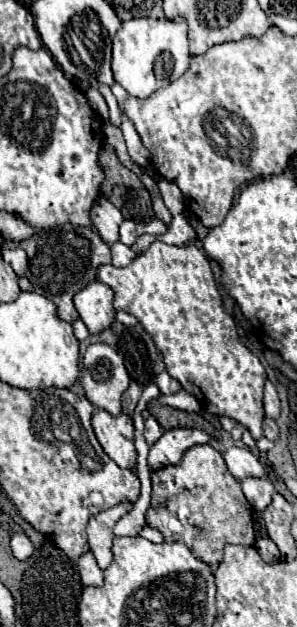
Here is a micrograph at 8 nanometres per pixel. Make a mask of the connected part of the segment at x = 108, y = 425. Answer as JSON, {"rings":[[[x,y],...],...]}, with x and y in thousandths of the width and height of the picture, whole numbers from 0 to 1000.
{"rings":[[[343,651],[316,654],[310,683],[323,689],[330,705],[350,721],[404,743],[444,746],[458,740],[458,715],[451,715],[451,679],[444,670],[418,660],[377,663]]]}

